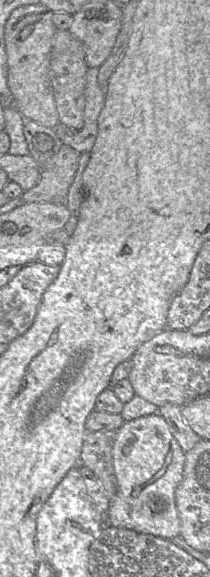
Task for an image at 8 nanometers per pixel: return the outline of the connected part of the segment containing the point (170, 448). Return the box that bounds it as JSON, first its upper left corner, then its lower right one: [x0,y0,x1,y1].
[105,411,185,540]

